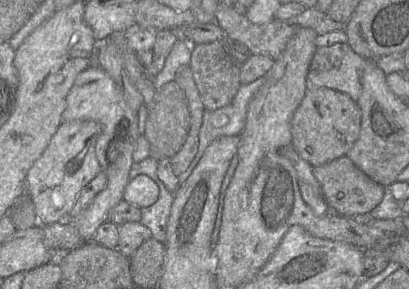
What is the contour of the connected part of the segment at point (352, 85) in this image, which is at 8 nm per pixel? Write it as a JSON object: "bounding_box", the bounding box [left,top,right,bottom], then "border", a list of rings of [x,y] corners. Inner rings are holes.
{"bounding_box":[306,43,367,102],"border":[[[347,43],[334,44],[329,47],[317,47],[306,76],[307,90],[321,87],[346,93],[355,102],[361,94],[361,73],[367,63],[365,59],[354,52]]]}

